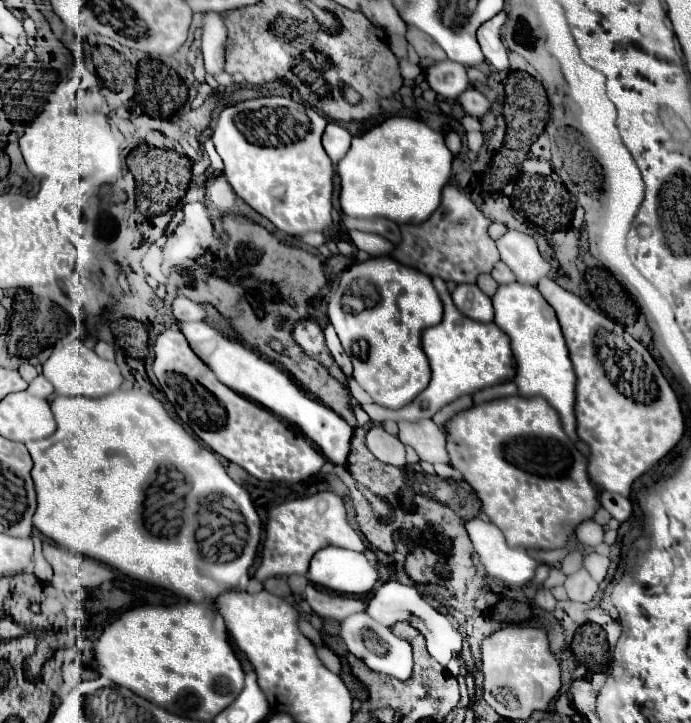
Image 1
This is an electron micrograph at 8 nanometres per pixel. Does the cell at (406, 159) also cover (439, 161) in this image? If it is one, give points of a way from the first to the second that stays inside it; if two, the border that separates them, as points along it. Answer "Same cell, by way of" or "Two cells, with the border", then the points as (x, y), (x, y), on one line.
Same cell, by way of (435, 165)

